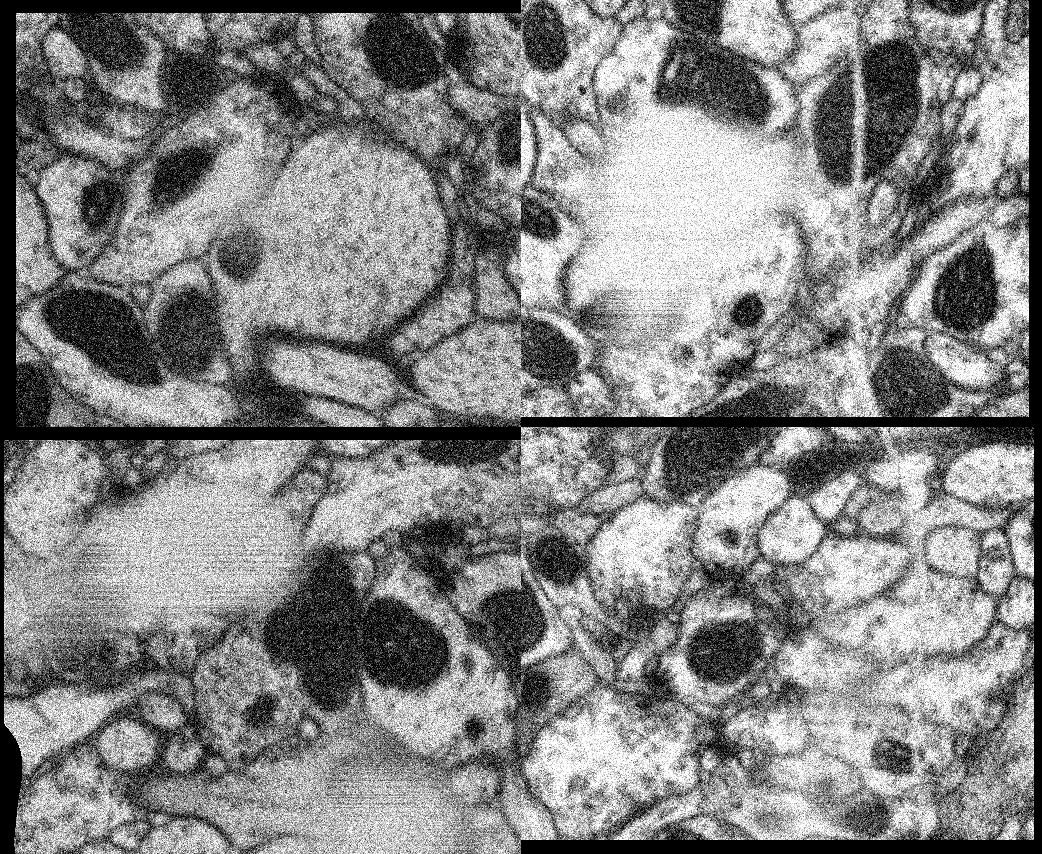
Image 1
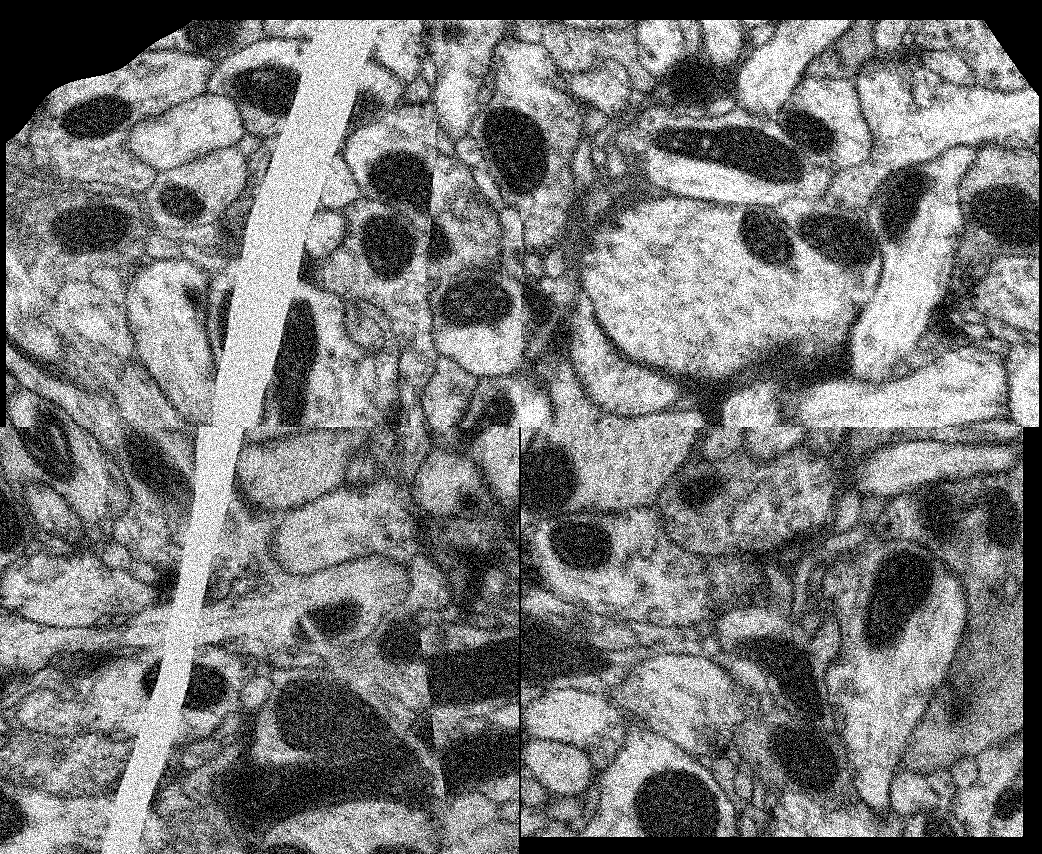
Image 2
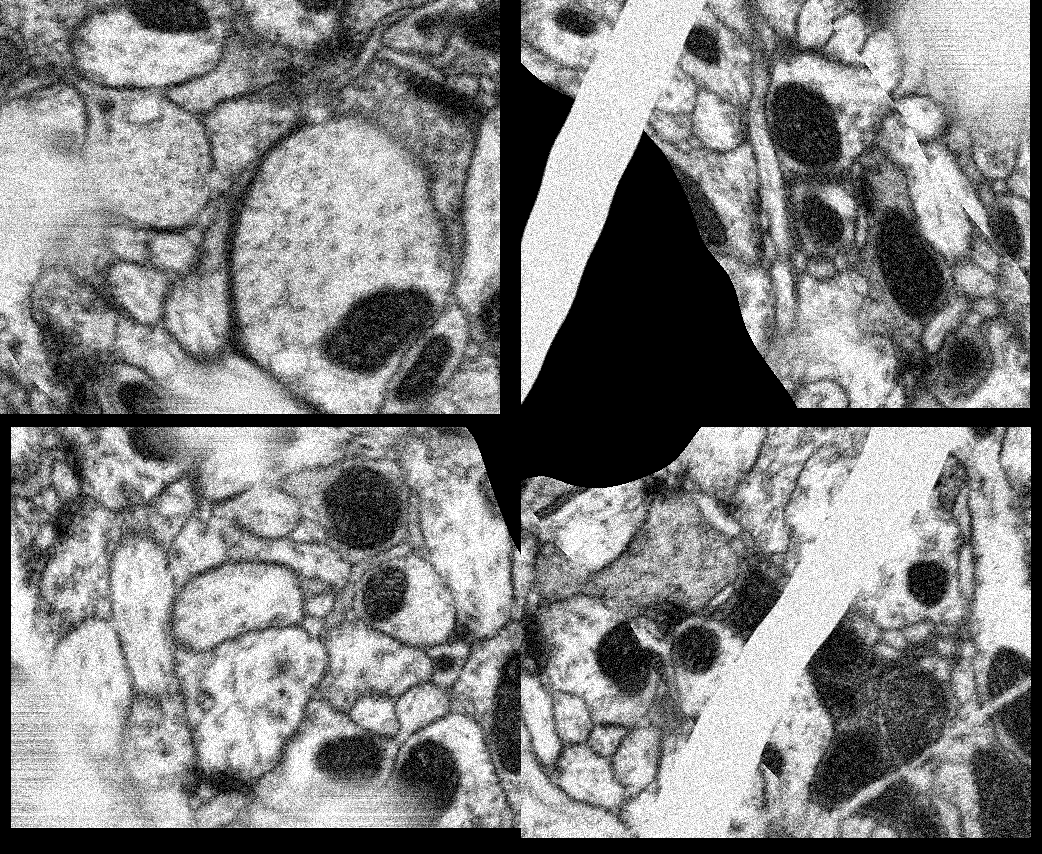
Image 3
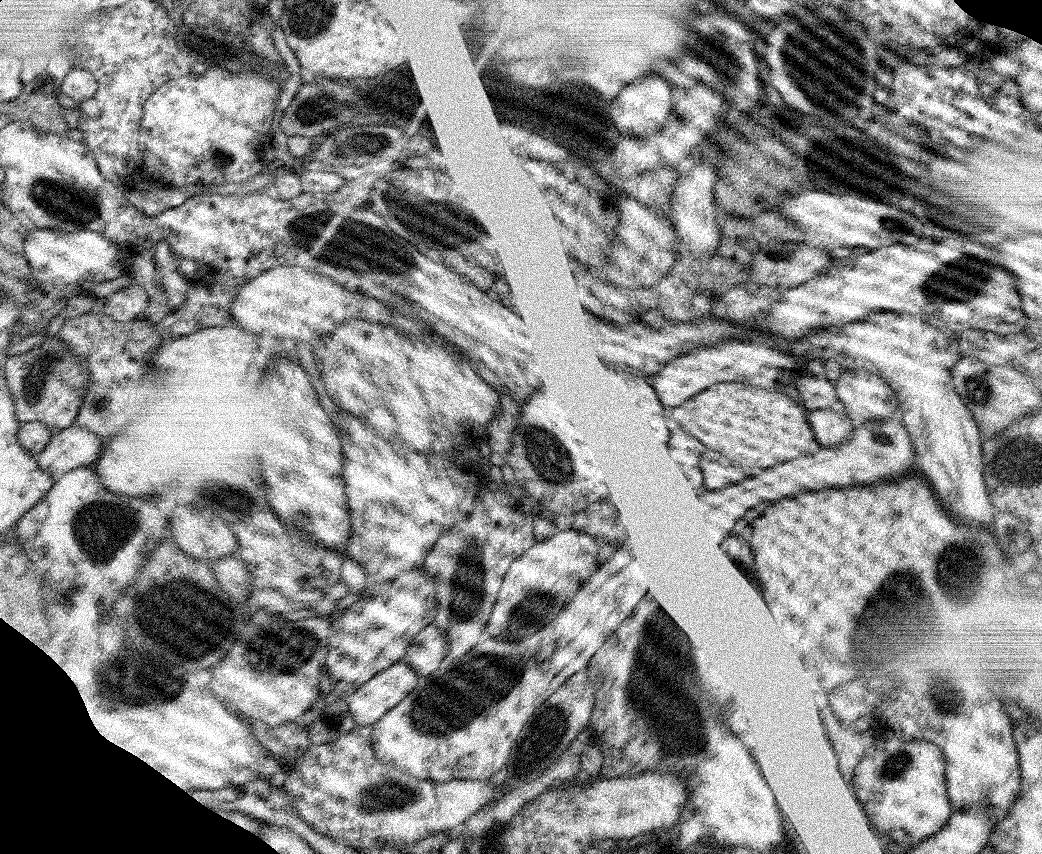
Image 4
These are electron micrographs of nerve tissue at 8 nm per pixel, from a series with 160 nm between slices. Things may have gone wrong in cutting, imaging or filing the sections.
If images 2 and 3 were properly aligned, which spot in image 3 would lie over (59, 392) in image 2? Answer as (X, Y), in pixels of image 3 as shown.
(204, 471)

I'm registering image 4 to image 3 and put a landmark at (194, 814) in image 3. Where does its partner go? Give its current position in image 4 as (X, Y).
(502, 437)

